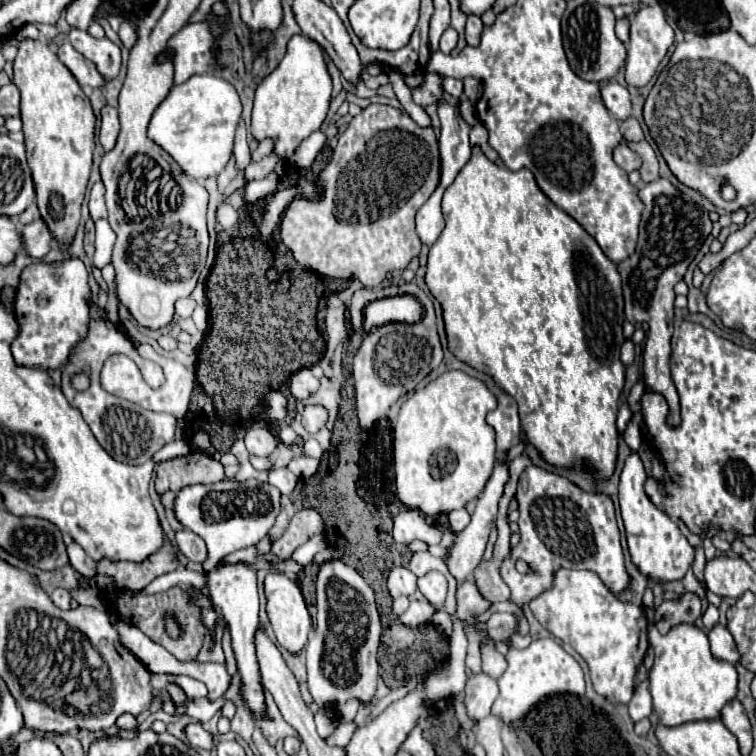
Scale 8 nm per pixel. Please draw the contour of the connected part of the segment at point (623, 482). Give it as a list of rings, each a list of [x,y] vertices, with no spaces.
[[[632,452],[624,460],[624,468],[620,472],[620,484],[618,484],[618,498],[620,498],[620,512],[626,528],[626,538],[630,546],[630,554],[634,564],[656,582],[668,582],[668,580],[680,580],[684,578],[686,570],[690,568],[694,560],[694,548],[688,544],[688,540],[682,536],[680,528],[676,526],[670,516],[660,510],[646,494],[644,482],[646,472],[642,466],[642,460],[636,452]]]

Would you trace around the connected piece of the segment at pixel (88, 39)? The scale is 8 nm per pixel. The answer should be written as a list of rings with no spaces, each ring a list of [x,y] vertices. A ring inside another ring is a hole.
[[[72,28],[68,34],[70,44],[90,62],[106,80],[112,80],[120,72],[120,48],[108,38],[92,38],[88,32]]]

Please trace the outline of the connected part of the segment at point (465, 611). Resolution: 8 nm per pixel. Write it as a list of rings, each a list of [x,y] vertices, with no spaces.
[[[468,578],[456,592],[458,600],[458,618],[462,622],[472,622],[472,614],[476,612],[486,612],[490,608],[490,602],[484,600],[474,584],[472,578]]]

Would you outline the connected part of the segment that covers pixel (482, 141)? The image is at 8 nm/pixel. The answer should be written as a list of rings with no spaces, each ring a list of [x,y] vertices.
[[[480,121],[472,127],[469,139],[471,146],[480,146],[489,160],[495,161],[499,157],[498,153],[488,144],[488,131]]]

